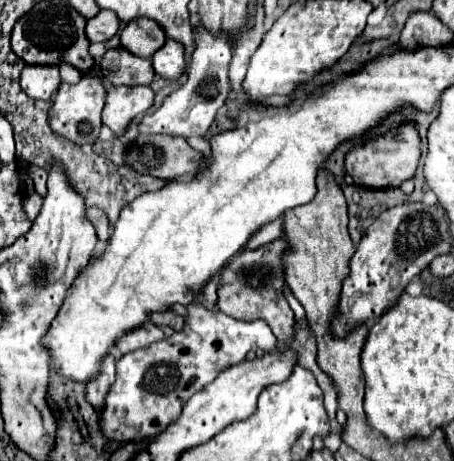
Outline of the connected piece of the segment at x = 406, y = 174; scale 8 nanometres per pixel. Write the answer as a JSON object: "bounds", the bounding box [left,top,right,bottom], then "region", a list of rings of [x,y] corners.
{"bounds":[346,122,420,188],"region":[[[404,122],[396,128],[390,128],[384,136],[368,140],[360,146],[354,146],[346,154],[346,172],[354,178],[356,184],[368,188],[398,188],[404,180],[412,178],[420,162],[420,134],[414,122]]]}

